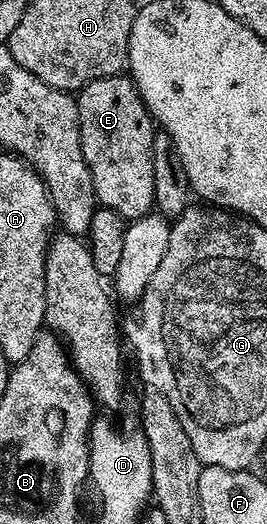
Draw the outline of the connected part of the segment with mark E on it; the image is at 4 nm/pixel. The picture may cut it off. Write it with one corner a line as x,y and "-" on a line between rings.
130,75
106,76
89,82
77,93
81,150
93,178
96,201
117,210
130,222
155,208
153,186
153,142
156,125
139,96

